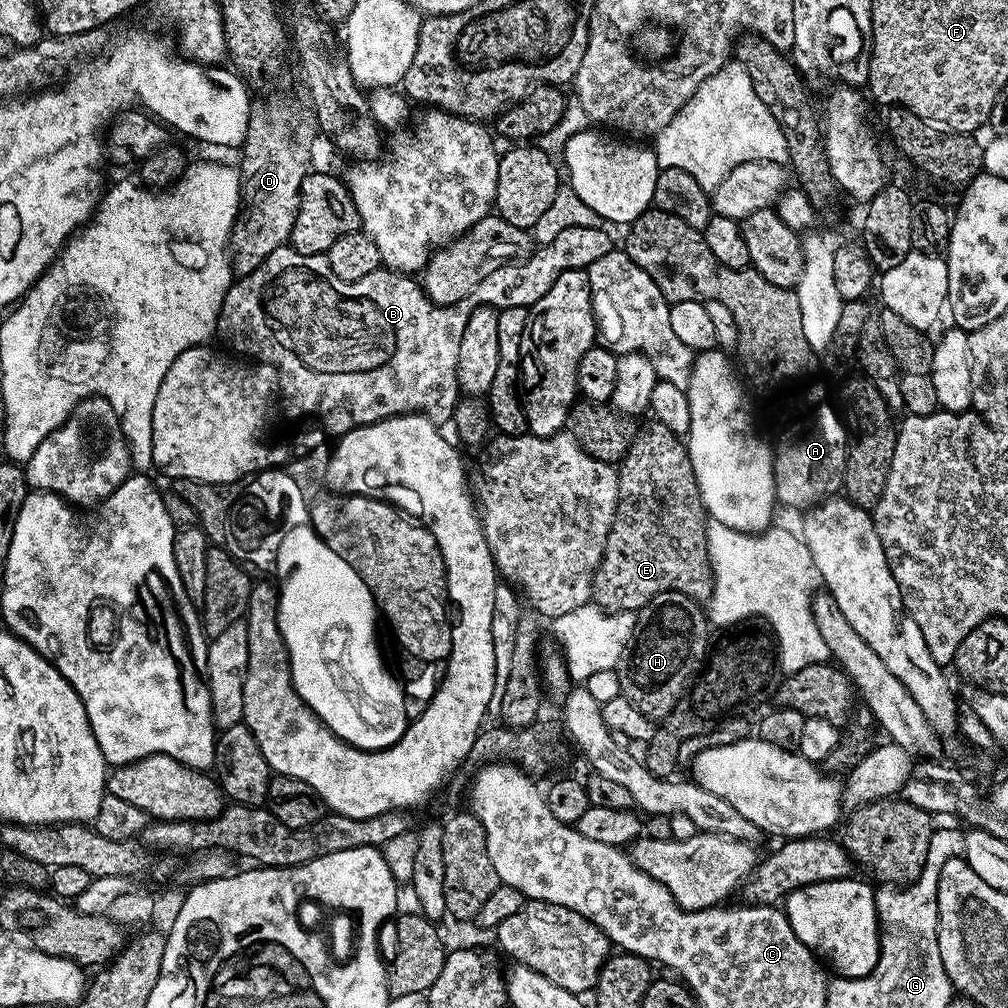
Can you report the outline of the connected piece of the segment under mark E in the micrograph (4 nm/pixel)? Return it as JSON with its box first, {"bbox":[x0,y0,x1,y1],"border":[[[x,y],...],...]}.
{"bbox":[592,422,712,613],"border":[[[652,422],[649,428],[631,437],[628,452],[618,465],[618,506],[604,557],[592,580],[592,600],[606,612],[635,613],[650,598],[663,592],[681,592],[697,602],[712,597],[712,567],[708,557],[706,530],[710,519],[704,511],[702,494],[694,478],[694,466],[685,441],[666,425]]]}

